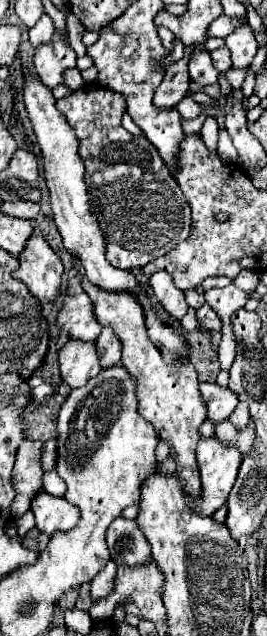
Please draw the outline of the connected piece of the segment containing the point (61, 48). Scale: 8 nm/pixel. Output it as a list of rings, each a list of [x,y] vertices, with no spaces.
[[[54,29],[50,43],[38,45],[34,51],[34,67],[40,81],[46,87],[56,87],[62,83],[62,71],[76,65],[76,53],[68,45],[68,35]]]

